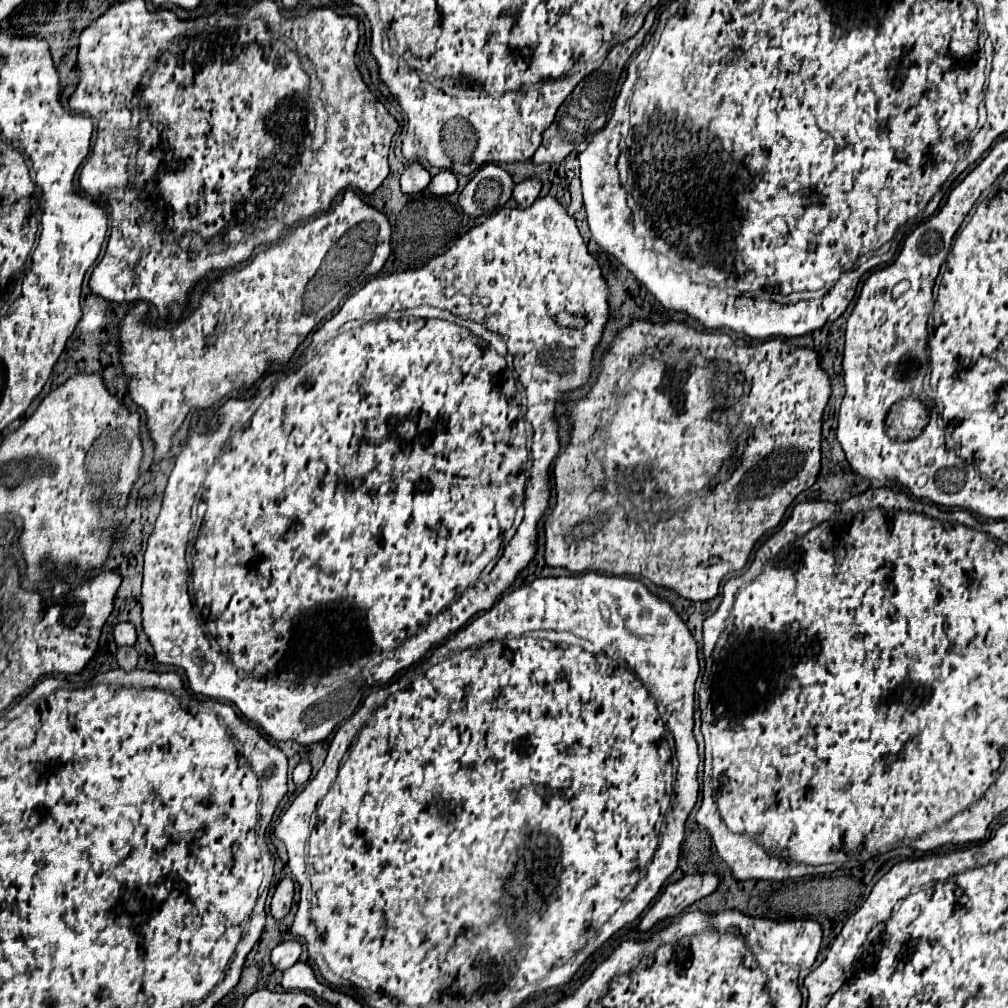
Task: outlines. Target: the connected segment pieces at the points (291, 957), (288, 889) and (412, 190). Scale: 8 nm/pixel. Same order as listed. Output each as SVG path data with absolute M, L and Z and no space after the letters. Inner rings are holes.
M286 940L280 942L274 950L272 950L272 964L278 970L286 970L292 964L296 964L296 960L300 958L302 952L302 944L298 940Z
M284 878L278 884L278 888L272 896L272 902L270 902L270 914L272 914L274 920L280 920L290 912L292 898L294 898L294 884L292 884L290 878Z
M418 162L408 164L404 168L404 172L400 174L400 188L404 194L416 194L416 192L424 190L428 184L430 184L430 174Z

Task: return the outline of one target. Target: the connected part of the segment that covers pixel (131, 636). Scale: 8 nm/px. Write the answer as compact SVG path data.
M120 622L114 626L114 640L118 646L134 646L136 628L132 622Z

